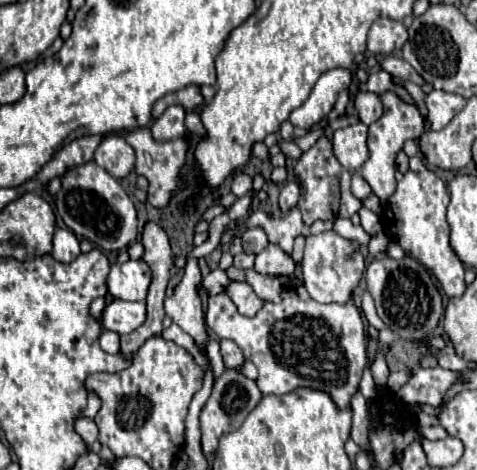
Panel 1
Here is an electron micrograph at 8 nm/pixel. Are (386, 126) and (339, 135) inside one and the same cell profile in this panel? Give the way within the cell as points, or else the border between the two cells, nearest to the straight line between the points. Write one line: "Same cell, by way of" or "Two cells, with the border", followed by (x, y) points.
Two cells, with the border (359, 171), (362, 164), (369, 158), (367, 147), (368, 125)

